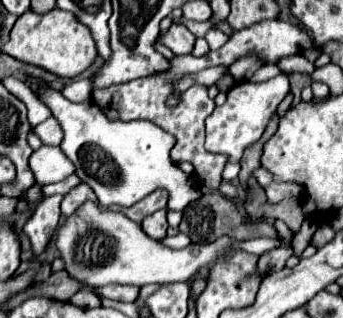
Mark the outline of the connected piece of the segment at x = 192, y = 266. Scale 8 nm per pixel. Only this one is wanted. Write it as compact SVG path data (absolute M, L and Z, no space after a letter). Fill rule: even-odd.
M85 201L77 213L67 217L55 235L55 247L65 263L65 271L69 277L89 287L105 287L113 283L143 287L149 283L165 285L189 281L199 269L211 267L221 255L225 255L225 249L231 241L233 239L229 237L221 237L207 245L193 243L185 249L169 249L161 241L145 235L143 229L125 215L99 211L91 201Z

